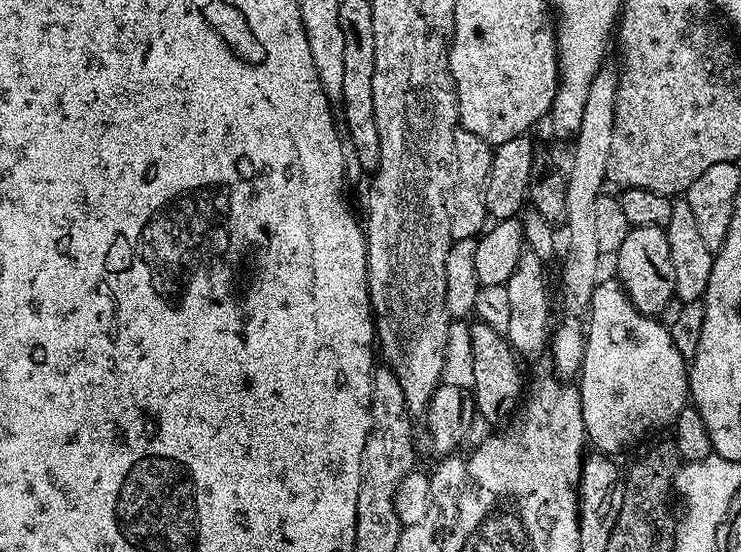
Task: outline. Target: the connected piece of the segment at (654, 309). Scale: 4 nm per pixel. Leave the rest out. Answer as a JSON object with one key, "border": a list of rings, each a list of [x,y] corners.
{"border":[[[658,226],[629,227],[626,242],[622,242],[620,249],[614,253],[614,260],[616,260],[615,279],[639,312],[659,317],[660,311],[668,303],[673,303],[676,295],[674,262],[670,262],[670,242],[665,229]]]}

